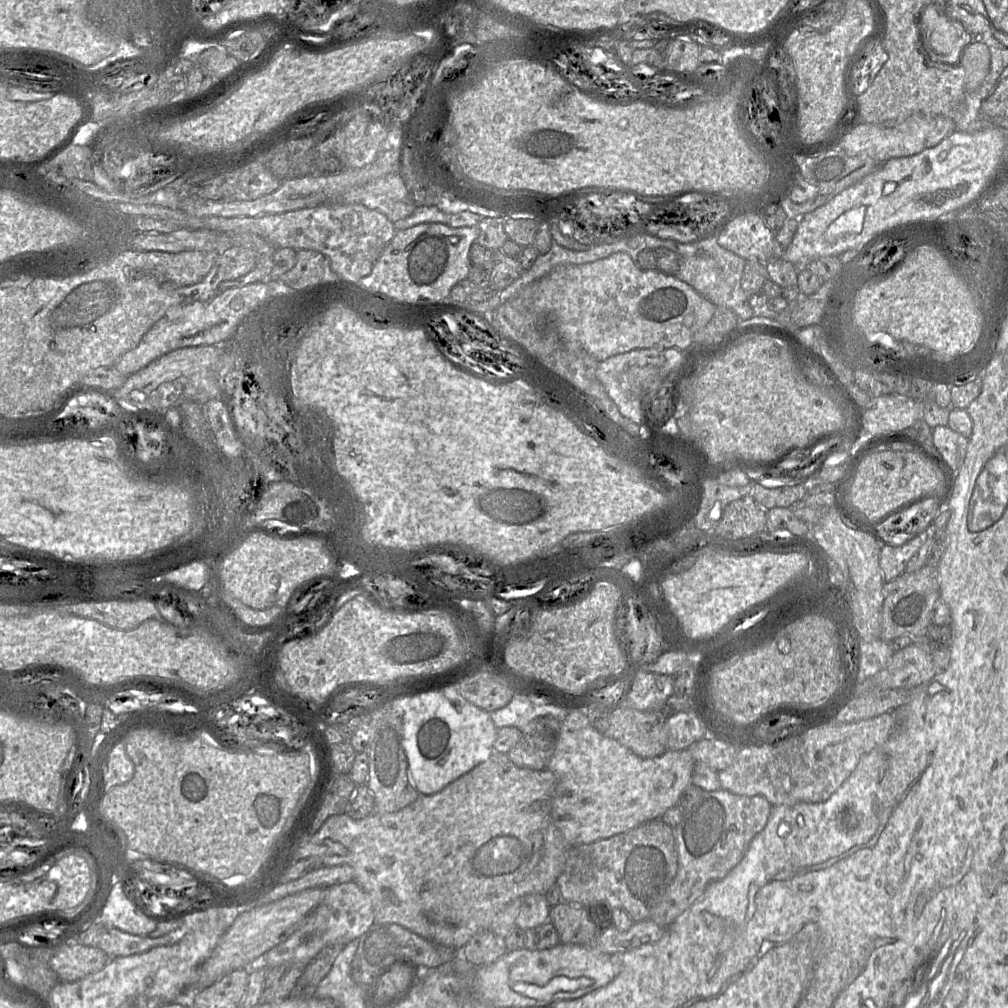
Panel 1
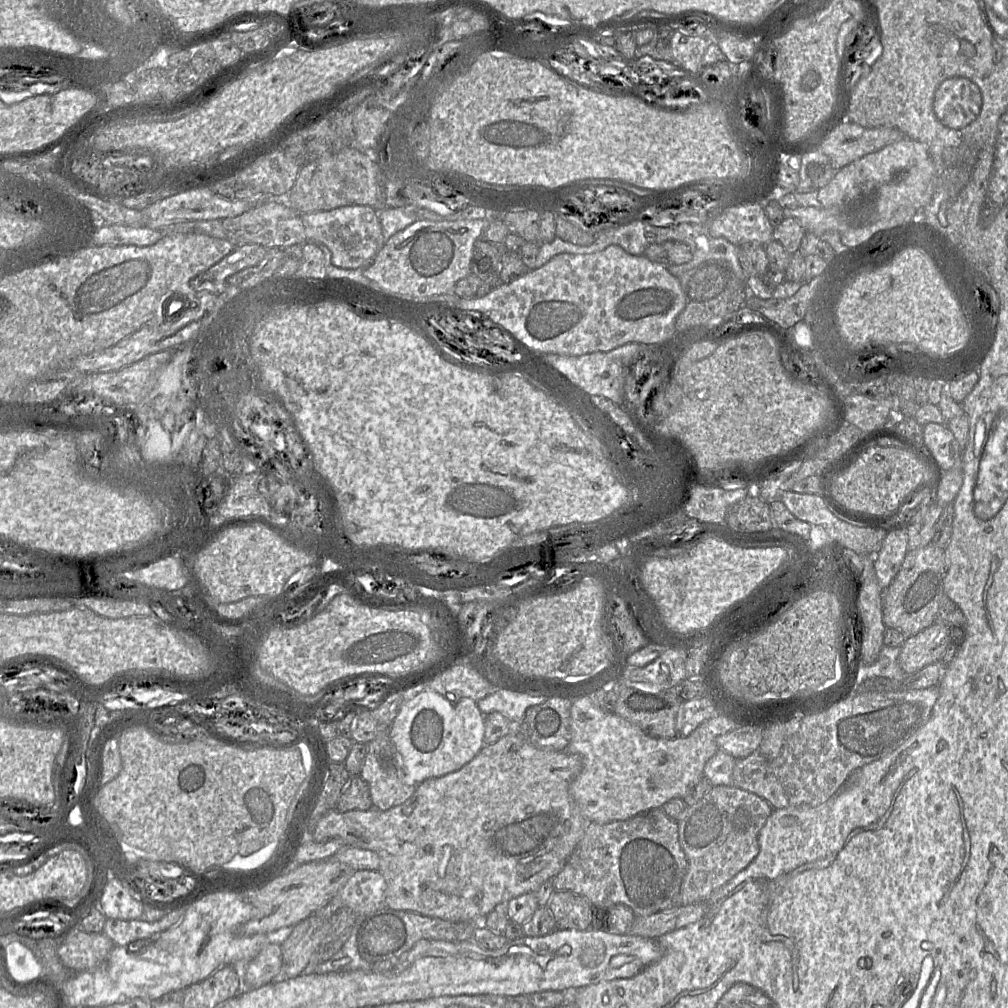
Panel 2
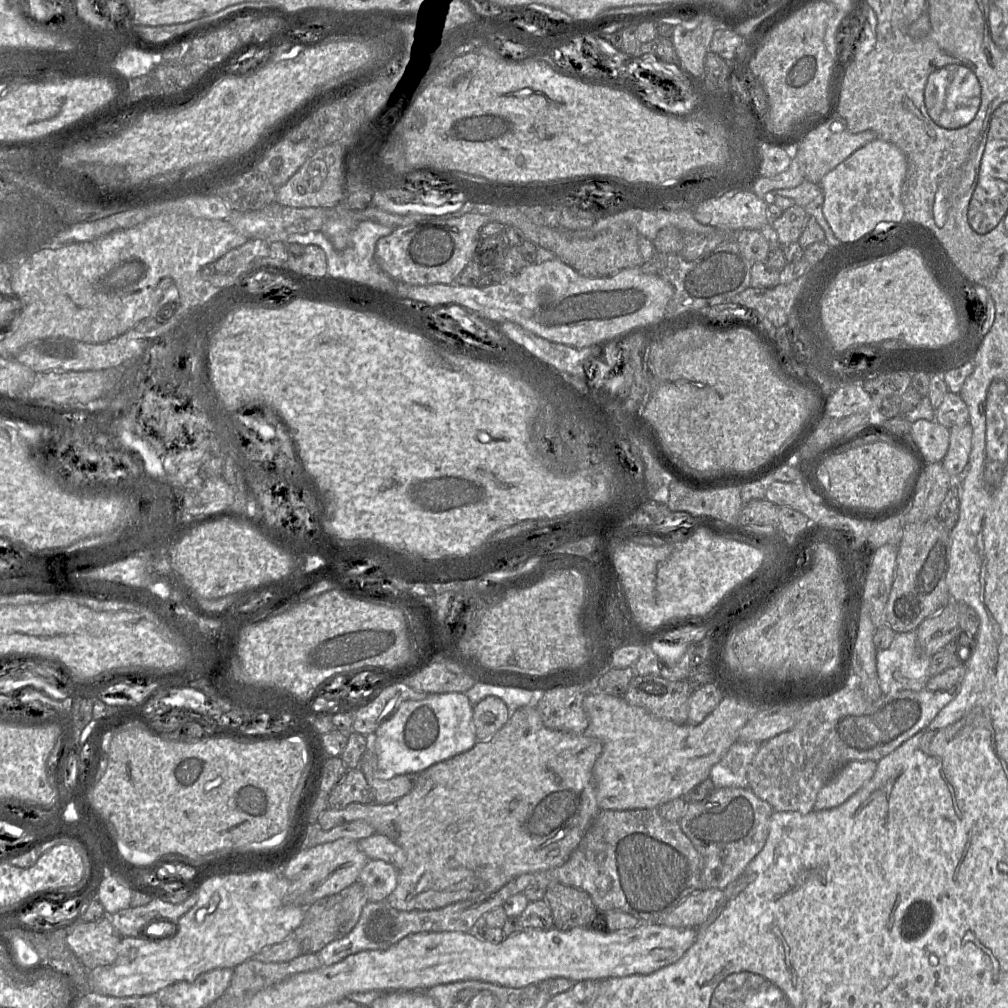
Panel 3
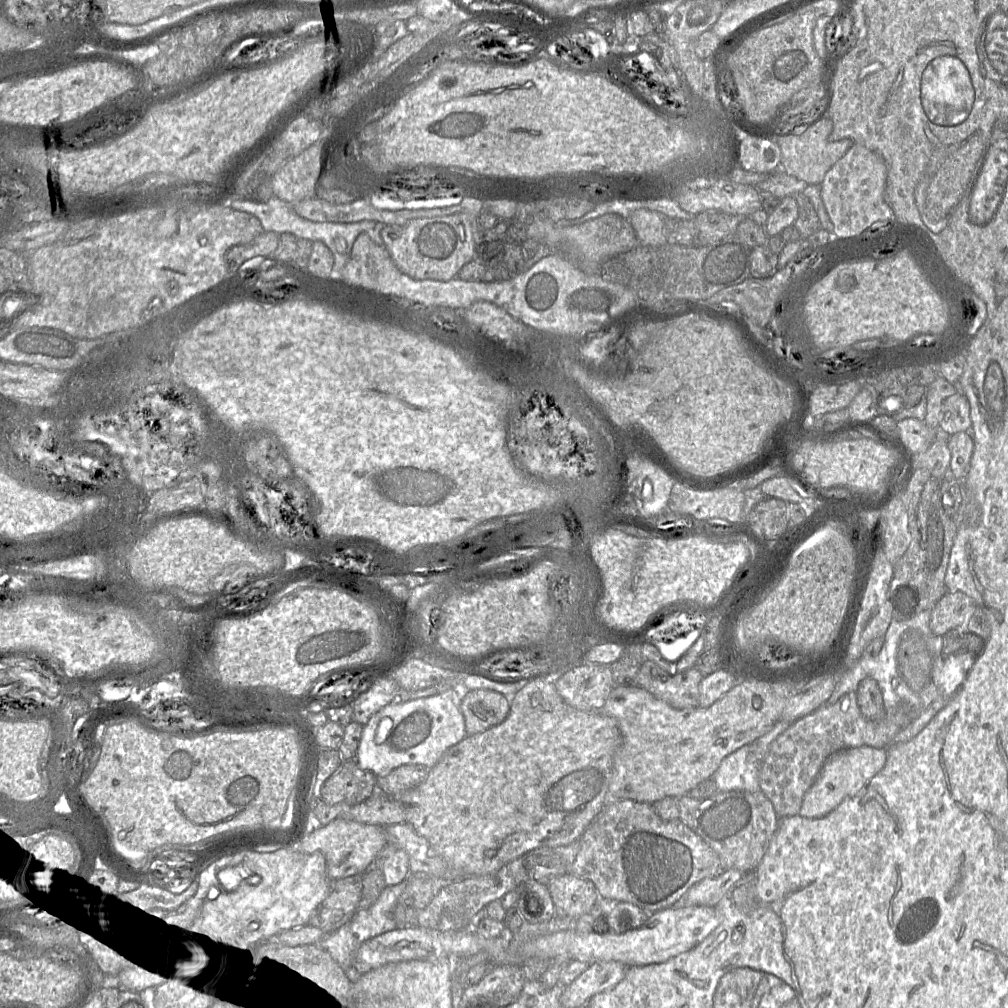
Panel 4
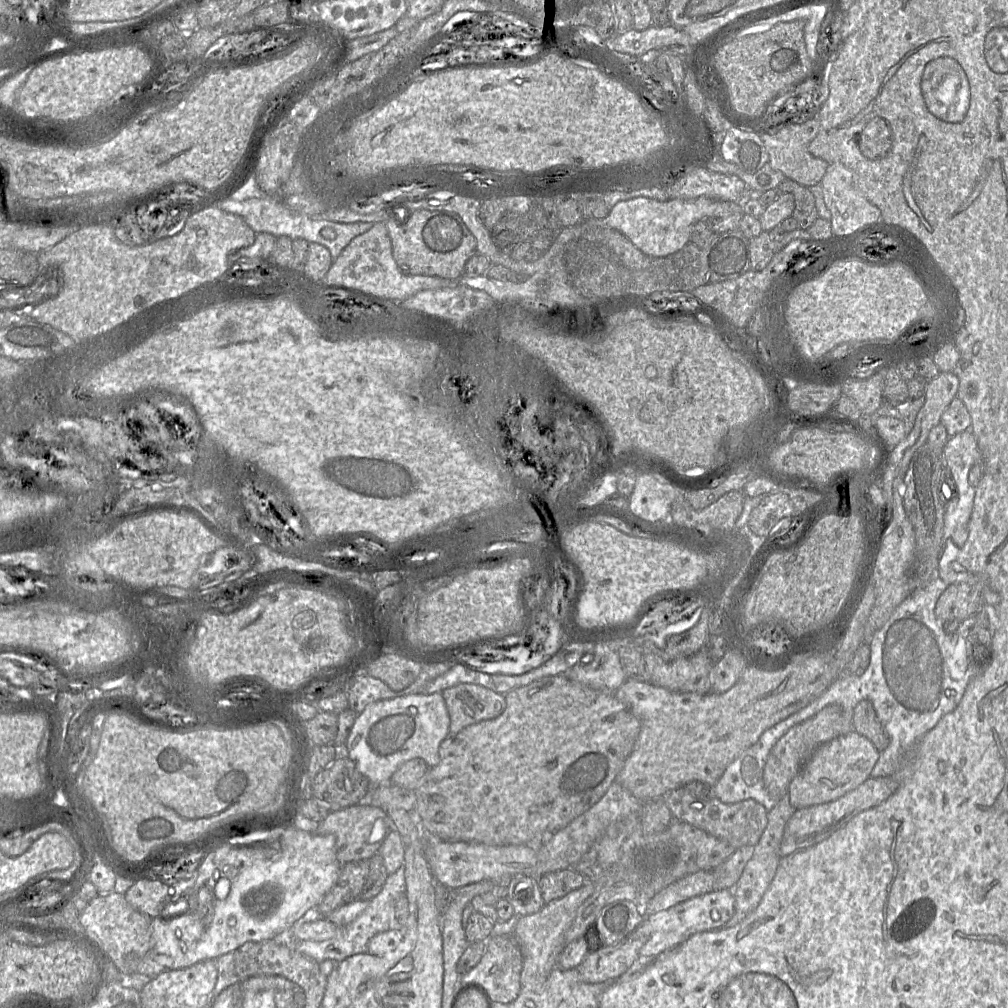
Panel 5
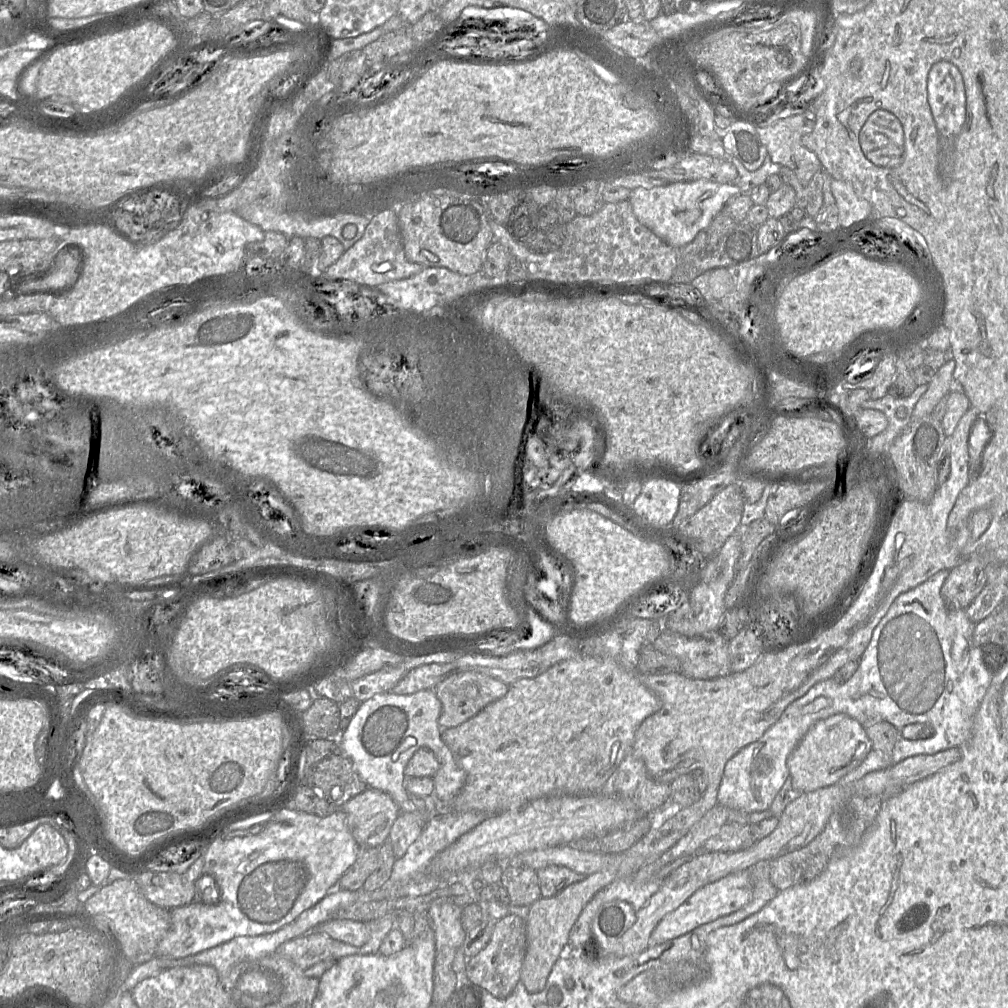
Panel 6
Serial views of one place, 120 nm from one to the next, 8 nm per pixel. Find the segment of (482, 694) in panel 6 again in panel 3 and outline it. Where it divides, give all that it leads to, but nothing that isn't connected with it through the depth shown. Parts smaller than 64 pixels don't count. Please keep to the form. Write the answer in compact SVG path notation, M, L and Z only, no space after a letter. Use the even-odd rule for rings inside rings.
M487 696L473 707L473 722L477 740L489 740L510 718L505 702L497 696Z

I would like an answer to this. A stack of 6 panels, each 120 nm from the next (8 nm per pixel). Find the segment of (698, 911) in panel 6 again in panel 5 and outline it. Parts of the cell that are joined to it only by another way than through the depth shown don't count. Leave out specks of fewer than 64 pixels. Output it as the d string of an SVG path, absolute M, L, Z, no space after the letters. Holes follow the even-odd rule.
M713 890L690 898L670 909L646 916L650 936L640 949L641 958L655 958L685 942L693 934L721 928L733 916L735 897L733 890Z

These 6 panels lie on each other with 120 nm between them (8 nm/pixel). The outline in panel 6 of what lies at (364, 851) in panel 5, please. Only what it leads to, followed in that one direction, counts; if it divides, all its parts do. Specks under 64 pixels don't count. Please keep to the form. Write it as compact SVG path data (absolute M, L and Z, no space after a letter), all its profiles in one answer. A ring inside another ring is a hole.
M370 787L348 800L341 809L346 813L350 832L360 848L379 848L388 839L391 827L400 814L399 807L387 793Z

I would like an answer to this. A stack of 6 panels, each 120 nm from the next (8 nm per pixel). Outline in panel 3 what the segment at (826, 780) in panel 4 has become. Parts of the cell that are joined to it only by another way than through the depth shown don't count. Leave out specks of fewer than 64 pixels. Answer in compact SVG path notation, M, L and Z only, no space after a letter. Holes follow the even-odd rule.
M873 760L848 762L819 790L813 810L842 805L873 777L876 768L877 762Z

